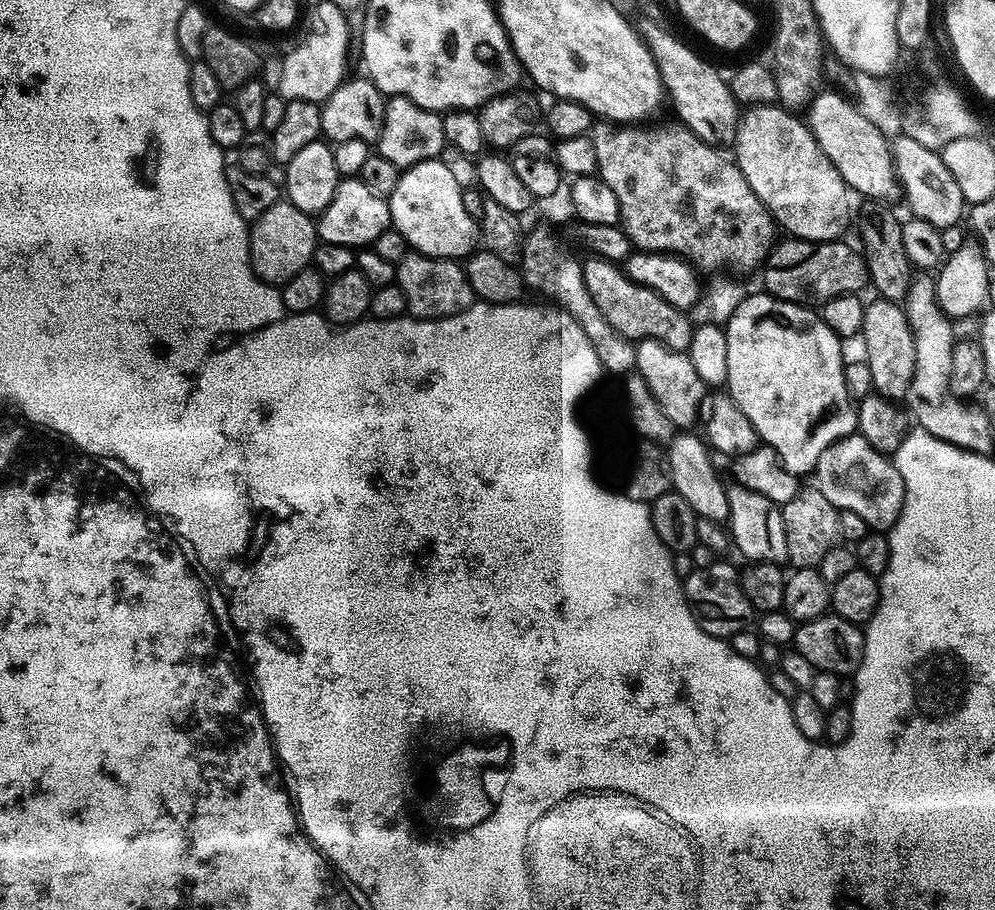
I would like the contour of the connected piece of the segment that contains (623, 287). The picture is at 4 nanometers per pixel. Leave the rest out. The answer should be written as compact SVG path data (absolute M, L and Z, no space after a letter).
M595 254L589 257L583 261L586 290L590 290L590 298L594 298L598 310L602 310L602 318L606 318L618 334L633 342L657 340L670 350L687 352L694 324L681 309L670 306L657 292L631 280L619 263L603 260Z

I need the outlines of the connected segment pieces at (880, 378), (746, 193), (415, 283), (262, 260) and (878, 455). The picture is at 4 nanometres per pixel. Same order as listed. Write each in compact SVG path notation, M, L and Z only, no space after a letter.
M869 299L864 305L862 341L868 355L868 372L877 393L887 400L900 402L907 397L914 378L914 338L903 307L895 300Z
M596 122L590 133L598 153L597 173L618 198L620 224L633 249L675 254L700 270L724 270L727 264L757 267L774 243L774 221L758 194L750 190L750 182L746 182L735 159L727 160L719 147L699 140L689 128L675 126L650 132L644 127Z
M415 250L409 251L396 264L394 282L402 294L406 294L407 315L418 320L450 318L471 308L478 300L463 267L455 259L439 260L437 256L424 256Z
M281 202L270 206L266 214L251 221L248 251L252 253L252 271L256 279L273 286L283 286L302 269L312 264L312 255L318 243L318 224L298 206Z
M853 434L822 450L816 463L814 486L837 510L851 510L872 530L891 530L904 501L902 474L885 453L874 450L866 438Z

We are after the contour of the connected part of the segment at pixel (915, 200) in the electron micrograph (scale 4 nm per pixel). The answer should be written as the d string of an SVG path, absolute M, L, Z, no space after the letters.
M906 134L890 144L892 150L892 165L896 168L896 179L902 193L902 200L908 203L913 217L930 222L930 226L938 229L954 227L966 216L966 205L962 198L962 190L958 190L958 182L950 175L950 170L942 162L939 151L922 146L922 142L914 142Z

